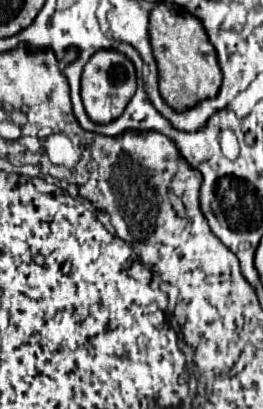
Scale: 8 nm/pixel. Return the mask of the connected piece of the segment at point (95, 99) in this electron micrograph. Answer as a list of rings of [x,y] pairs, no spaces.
[[[107,49],[97,51],[83,69],[81,99],[83,99],[83,105],[85,105],[85,111],[87,111],[89,119],[93,123],[107,125],[107,123],[119,119],[123,115],[127,103],[131,101],[135,89],[137,89],[135,67],[125,55],[121,55],[117,51],[107,51]]]

